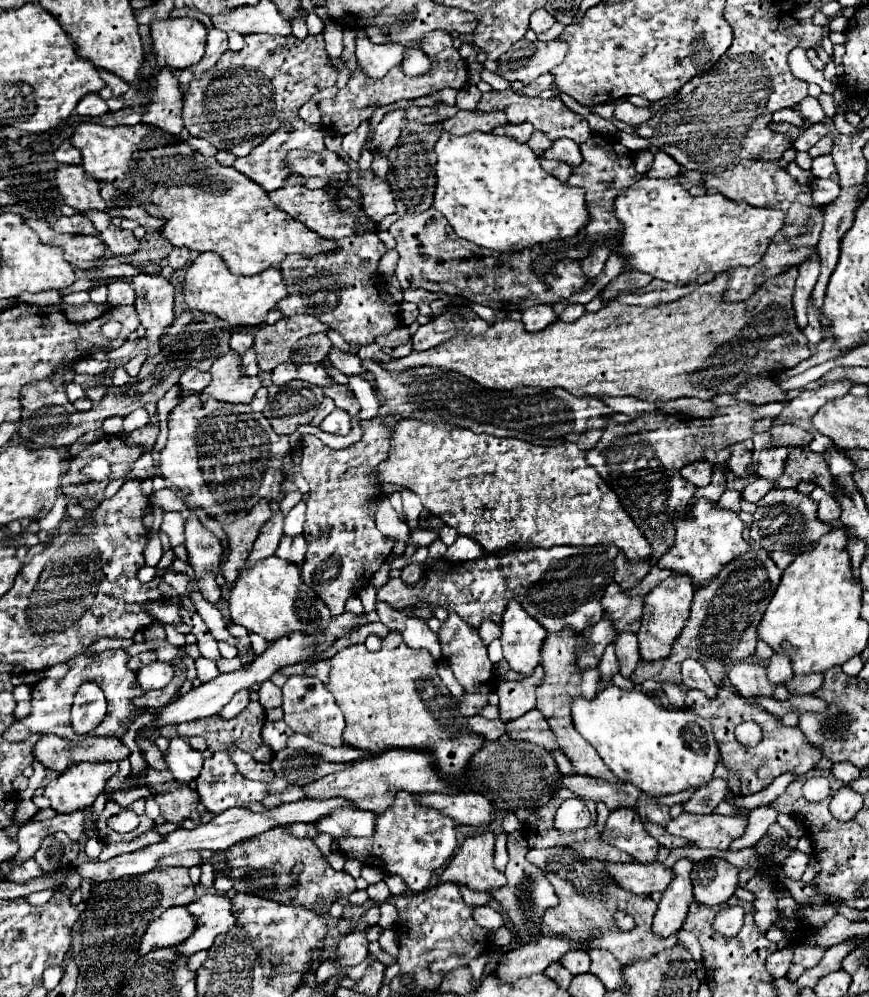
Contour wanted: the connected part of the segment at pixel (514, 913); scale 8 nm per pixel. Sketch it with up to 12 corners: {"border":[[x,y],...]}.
{"border":[[507,840],[507,884],[489,894],[507,910],[513,936],[541,936],[557,906],[545,874],[525,860],[527,844]]}

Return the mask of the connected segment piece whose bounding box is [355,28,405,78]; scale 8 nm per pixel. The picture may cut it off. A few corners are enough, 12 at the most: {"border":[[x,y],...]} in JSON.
{"border":[[357,28],[357,62],[371,78],[401,64],[401,44],[373,44]]}

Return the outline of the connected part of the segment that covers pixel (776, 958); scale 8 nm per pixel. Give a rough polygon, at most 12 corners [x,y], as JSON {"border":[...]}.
{"border":[[783,946],[767,958],[767,970],[775,978],[791,966],[791,946]]}

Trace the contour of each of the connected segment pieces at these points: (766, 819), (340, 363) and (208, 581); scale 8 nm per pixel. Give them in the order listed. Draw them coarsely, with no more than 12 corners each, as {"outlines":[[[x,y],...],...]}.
{"outlines":[[[759,806],[749,812],[749,826],[731,850],[755,846],[775,822],[777,810]],[[331,348],[327,358],[345,376],[367,374],[359,356],[347,356]],[[207,572],[197,580],[203,598],[215,604],[221,598],[221,588],[215,574]]]}

